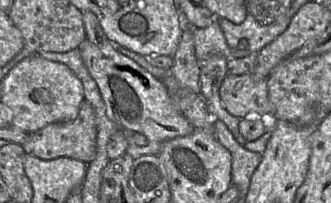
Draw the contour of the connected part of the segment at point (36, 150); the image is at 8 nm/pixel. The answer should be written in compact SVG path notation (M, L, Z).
M83 101L77 117L67 123L52 123L44 128L29 133L27 140L21 145L27 154L43 160L58 157L69 157L89 164L96 157L97 126L93 107Z

